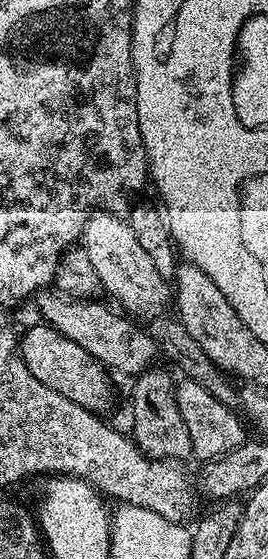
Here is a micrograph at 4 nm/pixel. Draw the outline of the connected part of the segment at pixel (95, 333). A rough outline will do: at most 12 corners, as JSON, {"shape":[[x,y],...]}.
{"shape":[[59,289],[35,296],[39,318],[113,372],[157,362],[143,326]]}

